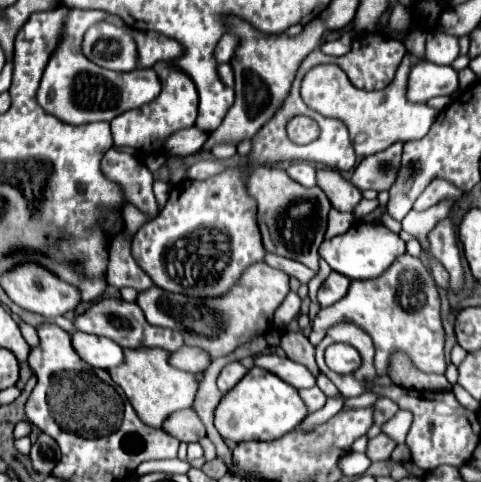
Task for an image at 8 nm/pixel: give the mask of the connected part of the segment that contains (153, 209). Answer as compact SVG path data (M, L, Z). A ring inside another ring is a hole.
M110 148L102 160L102 172L106 178L118 182L124 188L126 200L134 204L150 220L158 216L160 206L152 194L152 172L136 156Z

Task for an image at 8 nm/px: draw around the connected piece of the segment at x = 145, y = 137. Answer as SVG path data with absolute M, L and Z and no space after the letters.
M158 62L154 70L158 72L162 82L162 92L158 100L154 100L152 104L144 104L144 108L128 110L110 122L114 146L120 146L120 148L130 146L144 154L164 154L162 144L166 136L170 136L176 130L194 126L196 114L198 114L198 92L192 80L188 80L188 76L184 76L182 72L176 72L176 68L172 68L168 62Z

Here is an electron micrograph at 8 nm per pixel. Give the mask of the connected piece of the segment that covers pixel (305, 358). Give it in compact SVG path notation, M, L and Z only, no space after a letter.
M284 330L282 332L282 338L280 338L280 348L284 350L284 354L290 360L304 364L314 376L318 374L316 360L314 360L314 346L308 342L308 338L302 332Z

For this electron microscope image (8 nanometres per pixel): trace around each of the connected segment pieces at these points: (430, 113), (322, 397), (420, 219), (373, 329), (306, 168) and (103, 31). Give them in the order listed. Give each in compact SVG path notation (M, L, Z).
M404 56L404 62L398 68L394 80L386 88L372 92L358 90L356 86L352 86L348 76L336 64L316 66L306 74L302 82L302 100L306 102L308 108L324 116L344 120L348 124L356 154L364 158L382 152L394 142L420 140L422 136L428 134L430 126L438 116L438 110L428 106L426 102L410 102L406 98L406 90L408 90L408 80L406 80L406 56Z
M318 386L308 388L308 390L300 390L300 396L306 402L308 412L316 412L316 410L320 410L326 404L326 394Z
M446 198L446 200L440 200L436 206L424 210L424 212L416 212L416 210L410 210L406 214L406 218L402 220L402 230L418 236L422 248L426 244L426 234L432 230L432 226L436 226L438 220L446 218L452 210L452 206L456 204L456 200L452 198Z
M404 254L400 256L400 260L396 260L396 264L392 264L392 268L388 268L388 272L384 272L384 276L378 276L376 280L354 280L348 294L338 304L322 308L316 314L312 322L312 332L308 336L310 342L316 346L328 332L328 328L340 322L352 322L372 338L376 348L374 368L380 376L388 372L390 358L394 352L406 354L414 368L418 368L420 372L444 374L446 370L446 334L440 322L440 296L432 282L432 276L424 268L424 264L420 264L420 258Z
M296 162L286 168L288 176L292 176L302 186L316 186L316 168L310 162Z
M98 22L86 32L84 56L88 56L90 62L116 72L130 72L136 68L136 44L128 28Z

